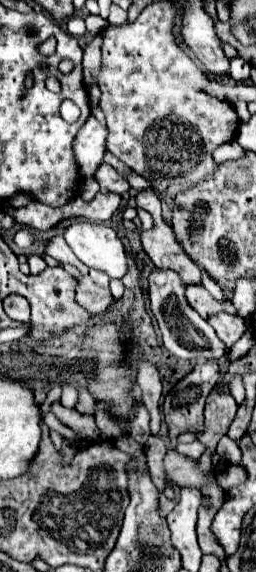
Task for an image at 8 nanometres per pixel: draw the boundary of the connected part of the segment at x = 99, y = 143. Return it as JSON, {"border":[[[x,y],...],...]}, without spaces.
{"border":[[[91,116],[79,134],[73,140],[73,152],[77,160],[77,170],[81,170],[81,178],[93,176],[97,166],[103,162],[103,152],[105,152],[105,138],[107,138],[107,128],[103,128],[95,116]]]}

